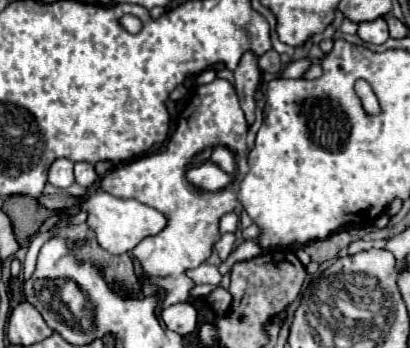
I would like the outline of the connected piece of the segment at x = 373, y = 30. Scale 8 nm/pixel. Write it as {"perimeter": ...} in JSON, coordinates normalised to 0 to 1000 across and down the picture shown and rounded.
{"perimeter":[[[922,52],[912,63],[883,63],[873,75],[873,103],[883,109],[883,121],[902,121],[902,126],[937,126],[951,103],[946,103],[946,69],[937,52]]]}

